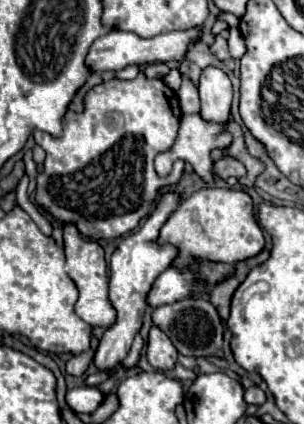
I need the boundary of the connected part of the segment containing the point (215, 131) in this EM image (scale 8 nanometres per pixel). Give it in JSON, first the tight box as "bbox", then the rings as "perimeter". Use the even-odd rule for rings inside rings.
{"bbox":[154,113,232,185],"perimeter":[[[194,113],[194,115],[182,115],[182,119],[180,119],[180,135],[178,135],[176,143],[174,143],[168,151],[164,151],[164,153],[160,153],[160,155],[156,157],[154,169],[156,169],[158,177],[166,177],[166,175],[170,173],[170,169],[172,169],[172,163],[174,163],[176,159],[184,159],[184,161],[188,161],[188,163],[192,165],[194,173],[196,173],[204,183],[212,185],[216,175],[214,175],[214,161],[212,161],[212,155],[210,155],[210,153],[212,153],[214,147],[226,147],[226,145],[230,145],[230,141],[232,141],[232,137],[224,131],[224,125],[206,123],[198,113]]]}

